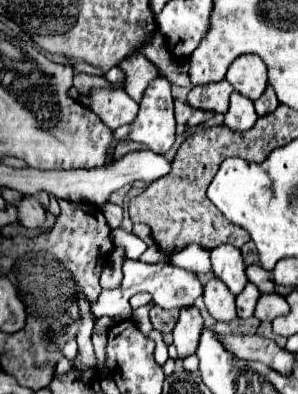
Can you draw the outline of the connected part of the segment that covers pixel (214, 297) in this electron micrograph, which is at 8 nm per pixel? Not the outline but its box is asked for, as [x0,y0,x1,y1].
[203,278,237,322]

